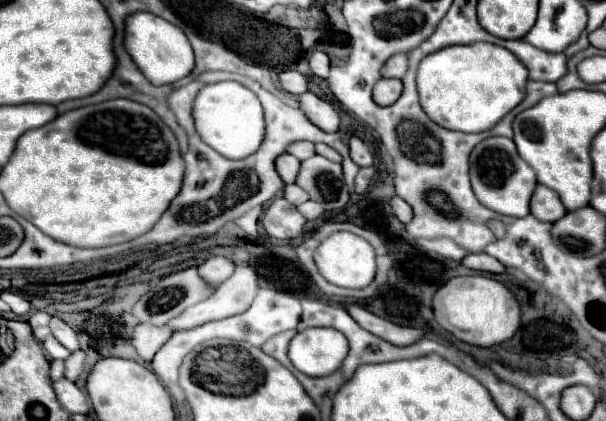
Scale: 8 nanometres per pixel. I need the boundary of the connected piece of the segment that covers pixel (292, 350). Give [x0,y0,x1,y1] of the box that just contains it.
[288,328,348,376]

